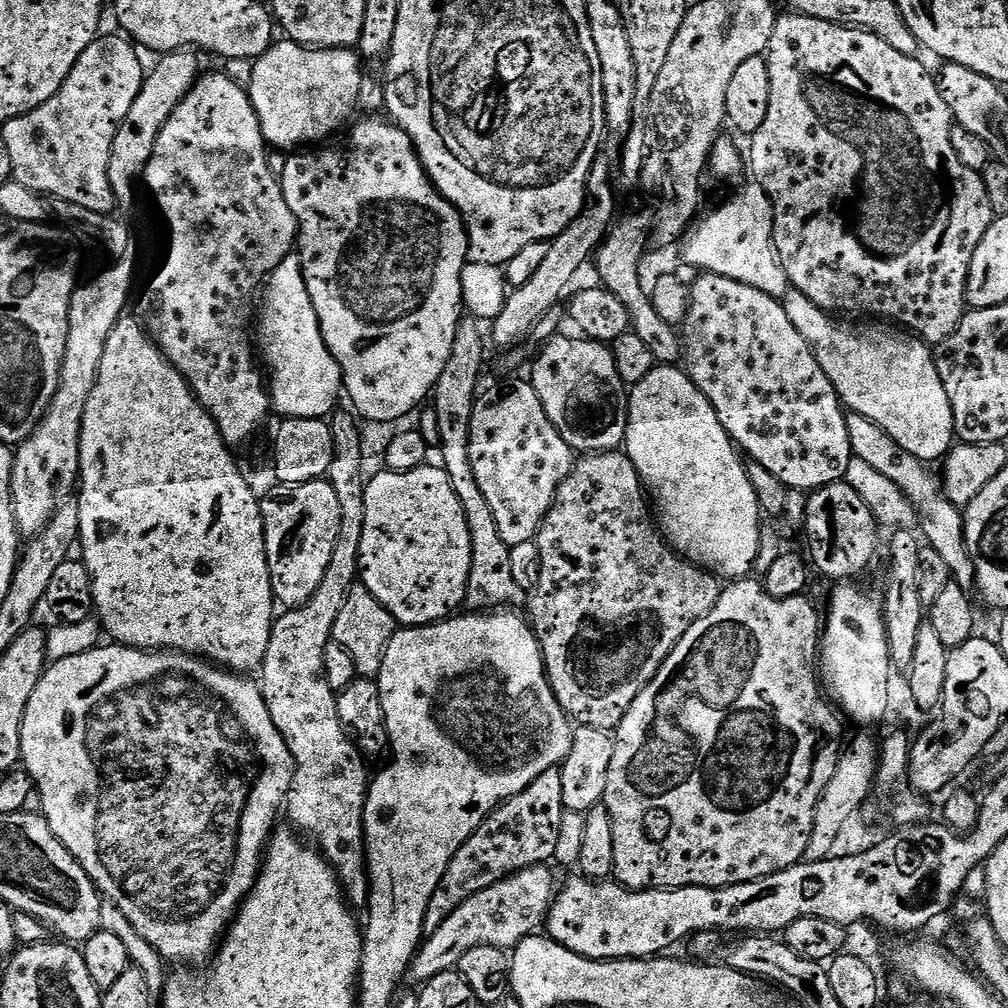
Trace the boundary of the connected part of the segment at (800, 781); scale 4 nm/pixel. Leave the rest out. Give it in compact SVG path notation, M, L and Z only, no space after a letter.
M745 578L729 583L727 587L721 591L718 602L714 606L714 610L710 610L710 614L698 618L698 622L694 622L694 626L690 626L690 630L686 630L686 634L682 634L678 646L674 646L674 650L668 655L666 662L662 662L658 674L650 683L648 683L648 685L646 685L642 690L642 694L638 694L638 698L634 698L630 710L624 715L619 726L614 729L614 743L616 749L614 750L614 758L610 758L610 774L606 778L606 794L602 801L602 803L608 807L608 813L612 819L612 829L614 830L615 883L621 884L623 888L632 888L635 892L641 892L647 888L685 888L686 886L725 888L726 886L734 886L735 884L741 884L742 882L761 880L775 872L781 872L787 868L792 868L795 864L801 863L801 861L807 857L810 830L814 830L814 810L818 806L818 802L822 798L826 786L830 786L830 778L834 778L834 770L838 770L842 745L846 740L844 728L840 725L841 717L838 715L837 709L826 699L826 692L822 687L821 677L818 675L818 657L820 655L820 645L822 643L822 612L821 609L819 612L808 599L809 597L807 595L802 595L795 596L794 598L786 598L785 600L775 600L775 598L764 589L763 583L756 578Z

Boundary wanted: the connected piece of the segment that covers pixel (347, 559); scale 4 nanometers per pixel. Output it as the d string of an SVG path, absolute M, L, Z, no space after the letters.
M342 412L335 413L331 417L330 426L334 436L334 458L330 462L326 479L334 486L334 494L338 494L338 506L342 510L338 542L334 546L330 566L326 568L326 578L322 578L322 586L318 586L310 602L306 602L301 608L287 609L283 613L285 616L280 614L275 617L270 634L270 646L266 650L266 658L258 672L258 683L260 692L264 695L266 710L270 710L270 718L274 718L274 726L278 726L286 746L296 759L296 773L288 791L286 812L289 812L313 836L311 839L319 845L324 857L340 877L340 886L349 905L353 909L360 910L368 902L368 855L364 845L364 807L370 787L370 772L368 776L367 766L369 765L366 763L366 757L356 747L356 741L352 739L349 729L344 728L338 718L337 693L332 691L330 682L326 682L324 655L326 646L333 643L334 622L338 622L338 614L342 606L346 606L346 598L352 587L357 584L360 575L362 526L366 522L366 506L364 505L366 449L361 441L361 427L350 415L342 414Z

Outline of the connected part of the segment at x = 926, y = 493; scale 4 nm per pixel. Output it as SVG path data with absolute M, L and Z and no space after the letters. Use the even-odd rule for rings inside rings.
M848 412L846 415L846 426L850 434L850 446L853 457L867 465L873 470L878 470L882 476L894 482L898 489L904 494L910 503L916 508L919 516L919 531L924 531L923 539L927 547L938 550L938 554L946 566L950 566L952 578L955 583L961 584L969 590L976 588L976 571L974 570L974 558L970 558L970 550L966 546L964 537L964 513L954 502L945 496L942 480L939 475L931 472L929 465L923 460L914 458L910 450L902 450L882 426L870 422L857 412Z

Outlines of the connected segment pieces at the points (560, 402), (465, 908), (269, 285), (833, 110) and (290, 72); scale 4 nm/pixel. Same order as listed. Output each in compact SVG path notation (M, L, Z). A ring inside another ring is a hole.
M557 335L541 347L544 349L541 350L540 357L532 364L530 382L546 410L546 418L554 422L554 426L562 434L564 441L572 447L573 453L615 452L624 443L628 425L629 389L618 374L618 366L614 366L611 347L587 338L571 340L570 337L564 335Z
M535 864L533 868L516 872L502 882L482 890L482 894L474 894L474 898L466 898L466 902L462 902L462 906L458 906L458 910L454 910L454 914L450 914L450 918L446 918L446 922L442 922L442 926L438 926L438 930L429 933L421 943L420 949L416 951L416 957L410 962L410 970L406 977L407 983L423 986L440 972L459 969L462 954L470 954L470 950L475 948L512 950L526 937L539 933L545 927L548 911L552 908L552 902L556 899L558 891L558 880L556 884L556 876L550 869L551 867Z
M299 255L286 257L266 281L266 287L262 292L262 307L258 312L258 348L262 353L267 375L270 377L270 404L275 411L277 408L281 412L279 414L281 417L290 420L294 418L322 420L331 417L337 411L336 403L339 402L340 396L342 400L344 376L340 372L340 363L334 358L334 354L330 354L322 338L318 314L314 310L310 290L306 290L306 278Z
M789 11L787 15L777 19L774 38L770 38L766 53L770 70L770 106L766 110L766 122L762 122L760 129L750 136L750 172L756 175L753 176L755 183L761 184L772 199L774 242L778 246L782 266L786 266L789 285L795 291L806 294L806 298L810 298L810 302L814 302L814 306L823 312L869 312L872 316L881 316L884 319L881 321L903 326L929 346L941 344L950 338L950 334L954 334L965 314L970 262L974 258L974 250L978 250L978 242L986 238L986 230L990 230L994 219L984 177L970 170L970 166L962 166L962 158L954 154L953 114L939 92L937 77L928 71L923 59L901 54L899 50L894 50L894 46L882 42L878 34L865 32L862 28L845 28L842 24L801 16L794 11Z
M287 38L281 41L254 61L246 87L260 119L264 141L273 149L300 150L327 141L327 136L353 119L366 72L360 69L359 51L352 48L314 48Z

